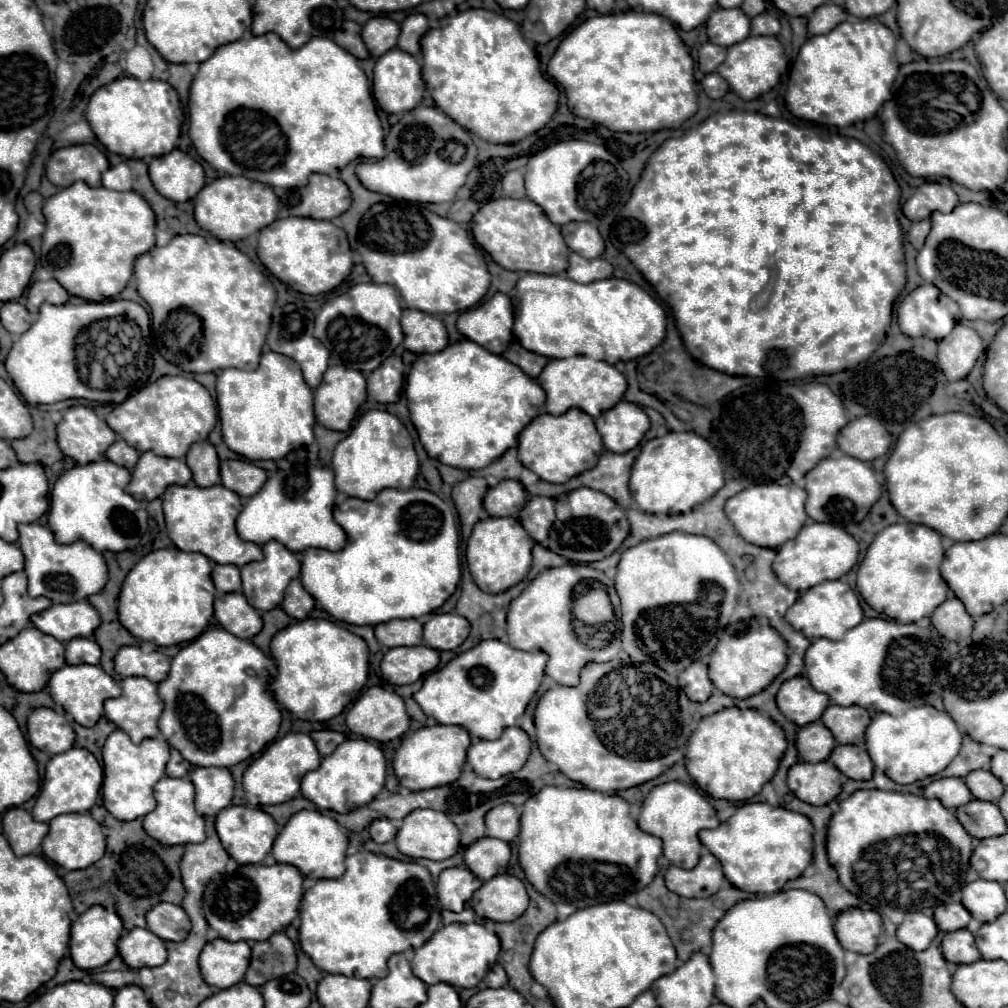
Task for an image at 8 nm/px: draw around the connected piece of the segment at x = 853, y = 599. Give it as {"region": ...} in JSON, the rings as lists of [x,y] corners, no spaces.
{"region":[[[828,580],[824,584],[808,588],[800,598],[794,602],[792,608],[786,612],[786,622],[792,624],[794,630],[802,632],[808,640],[812,638],[828,638],[828,640],[842,640],[844,634],[860,624],[864,618],[858,596],[852,588],[840,580]]]}

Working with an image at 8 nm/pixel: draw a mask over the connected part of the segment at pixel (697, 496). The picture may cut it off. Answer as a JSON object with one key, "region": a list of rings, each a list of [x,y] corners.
{"region":[[[668,432],[644,444],[634,462],[630,492],[640,510],[650,514],[680,514],[712,498],[724,486],[722,462],[714,446],[696,432]]]}

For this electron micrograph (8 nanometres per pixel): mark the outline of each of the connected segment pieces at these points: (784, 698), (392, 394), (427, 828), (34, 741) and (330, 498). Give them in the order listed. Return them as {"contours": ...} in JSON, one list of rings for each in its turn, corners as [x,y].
{"contours":[[[[804,676],[786,680],[776,696],[780,712],[794,724],[804,726],[820,720],[824,708],[830,704],[830,698],[822,692],[812,690]]],[[[390,356],[368,376],[368,396],[382,404],[392,404],[400,400],[404,386],[404,364],[400,356]]],[[[414,810],[402,820],[396,846],[410,858],[446,860],[460,848],[460,830],[444,812]]],[[[36,708],[28,716],[28,738],[32,746],[54,756],[72,748],[76,734],[64,714],[52,708]]],[[[326,466],[306,468],[302,474],[296,472],[274,472],[264,488],[248,500],[240,516],[236,518],[236,530],[242,540],[254,544],[266,544],[268,540],[276,540],[284,544],[292,552],[302,552],[306,548],[324,548],[324,550],[340,550],[344,548],[344,530],[334,522],[334,474]]]]}

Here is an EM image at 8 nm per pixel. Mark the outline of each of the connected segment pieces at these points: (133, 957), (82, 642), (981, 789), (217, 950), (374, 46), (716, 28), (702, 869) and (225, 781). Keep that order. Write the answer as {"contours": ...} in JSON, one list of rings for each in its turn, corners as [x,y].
{"contours":[[[[134,928],[124,934],[120,938],[118,950],[122,960],[134,970],[144,966],[152,968],[166,962],[164,940],[160,940],[154,932],[148,932],[146,928]]],[[[76,638],[66,642],[68,664],[100,664],[100,646],[94,638]]],[[[986,770],[970,772],[964,778],[964,782],[968,784],[968,788],[974,794],[974,798],[988,800],[988,802],[998,802],[1000,796],[1006,790],[1004,784],[1000,784],[1000,780],[996,776],[992,776],[992,772],[986,772]]],[[[216,938],[208,942],[200,954],[200,970],[204,980],[216,988],[230,988],[244,980],[250,962],[248,942],[228,942]]],[[[386,16],[370,18],[364,24],[364,30],[362,30],[364,44],[366,44],[366,48],[370,50],[370,54],[374,58],[378,58],[384,52],[396,48],[398,36],[400,36],[400,26],[394,20],[386,18]]],[[[716,8],[708,18],[708,40],[718,46],[732,46],[750,36],[750,18],[740,8]]],[[[708,852],[692,870],[670,866],[664,874],[666,888],[684,898],[708,898],[714,896],[724,880],[720,862]]],[[[196,768],[190,774],[190,780],[196,788],[196,812],[200,812],[200,816],[216,816],[222,808],[230,806],[232,792],[234,792],[234,780],[228,768]]]]}

